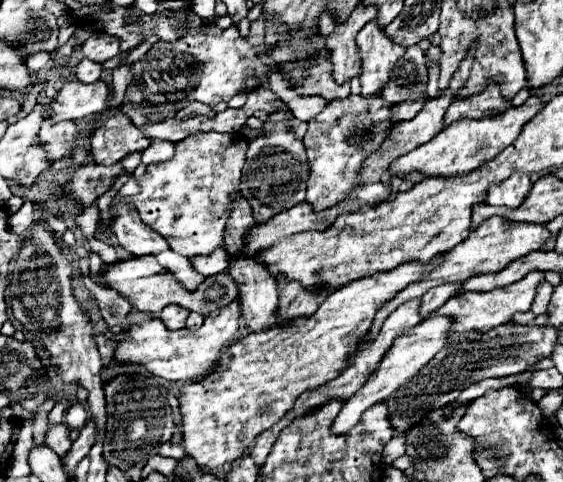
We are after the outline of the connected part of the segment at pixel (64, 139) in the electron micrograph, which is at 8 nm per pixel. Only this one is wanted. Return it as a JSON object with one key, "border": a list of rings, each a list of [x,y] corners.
{"border":[[[44,120],[42,128],[38,132],[38,142],[46,150],[46,158],[50,162],[56,162],[70,154],[72,146],[76,144],[76,124],[74,122],[52,122]]]}

